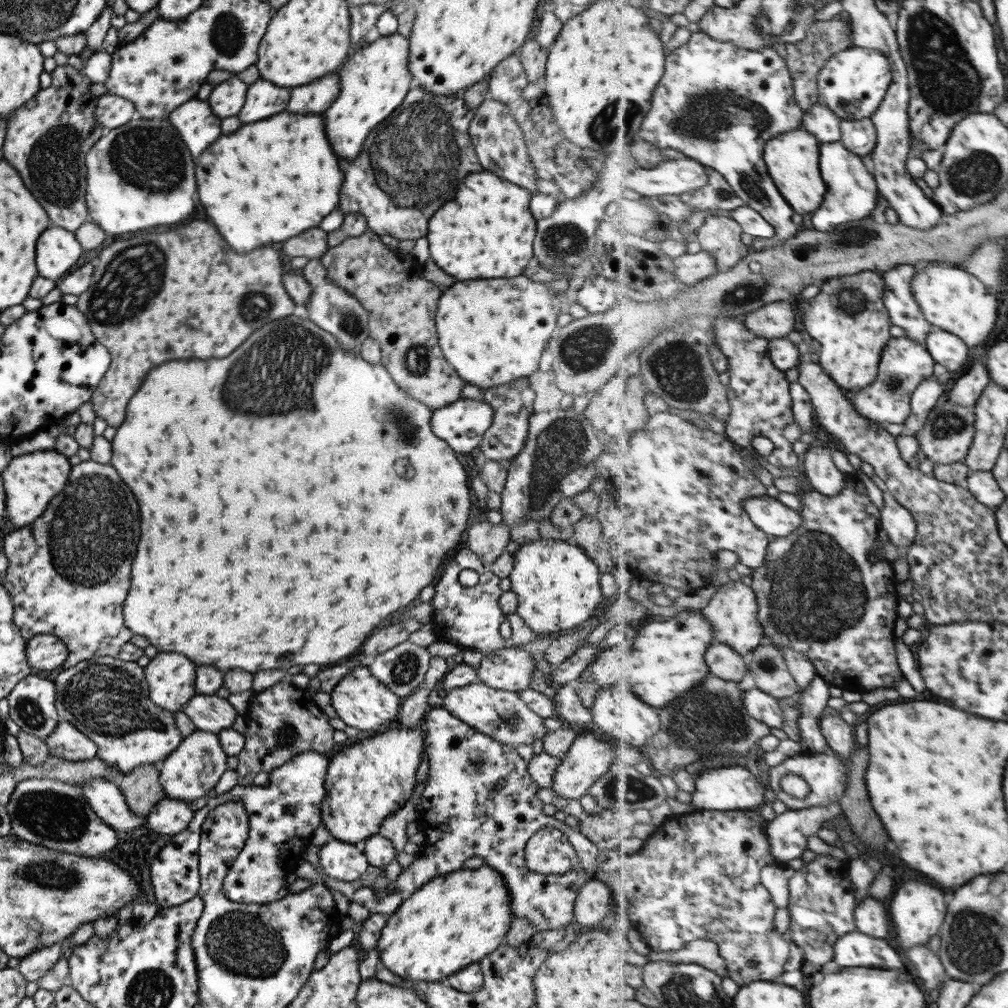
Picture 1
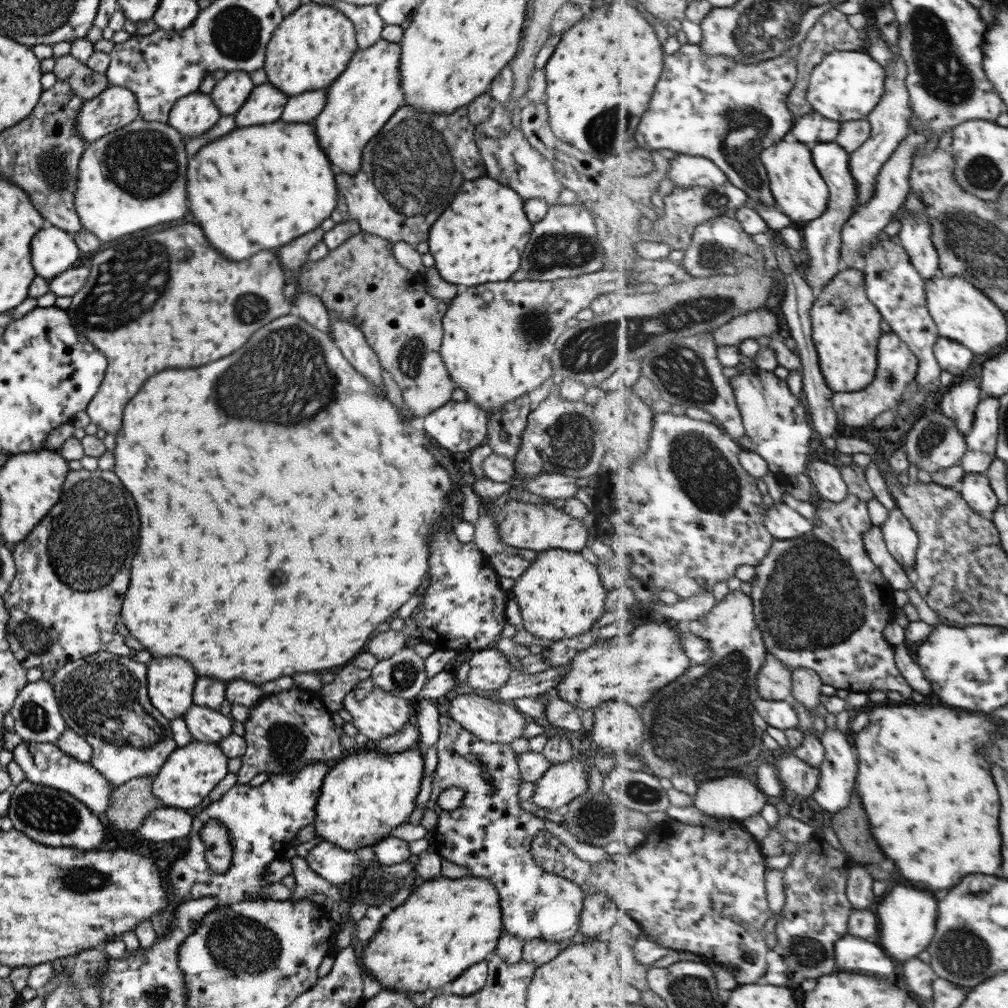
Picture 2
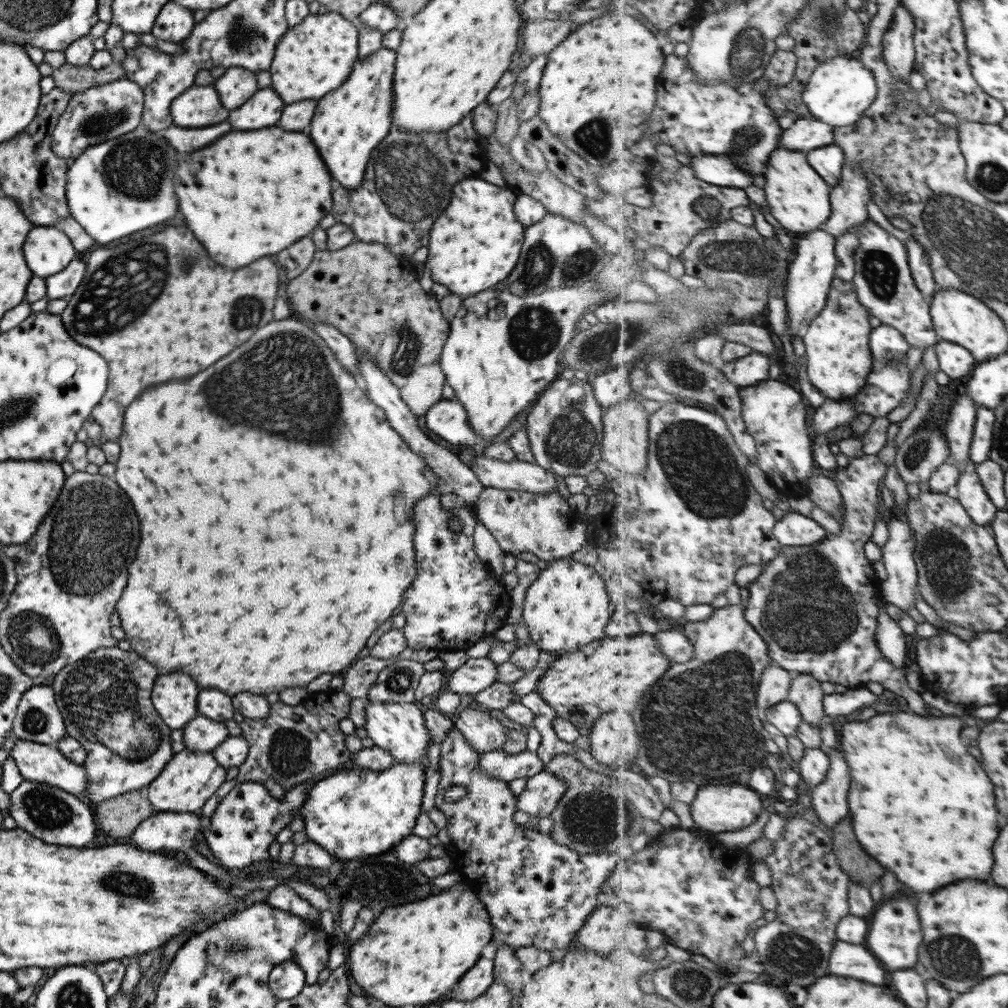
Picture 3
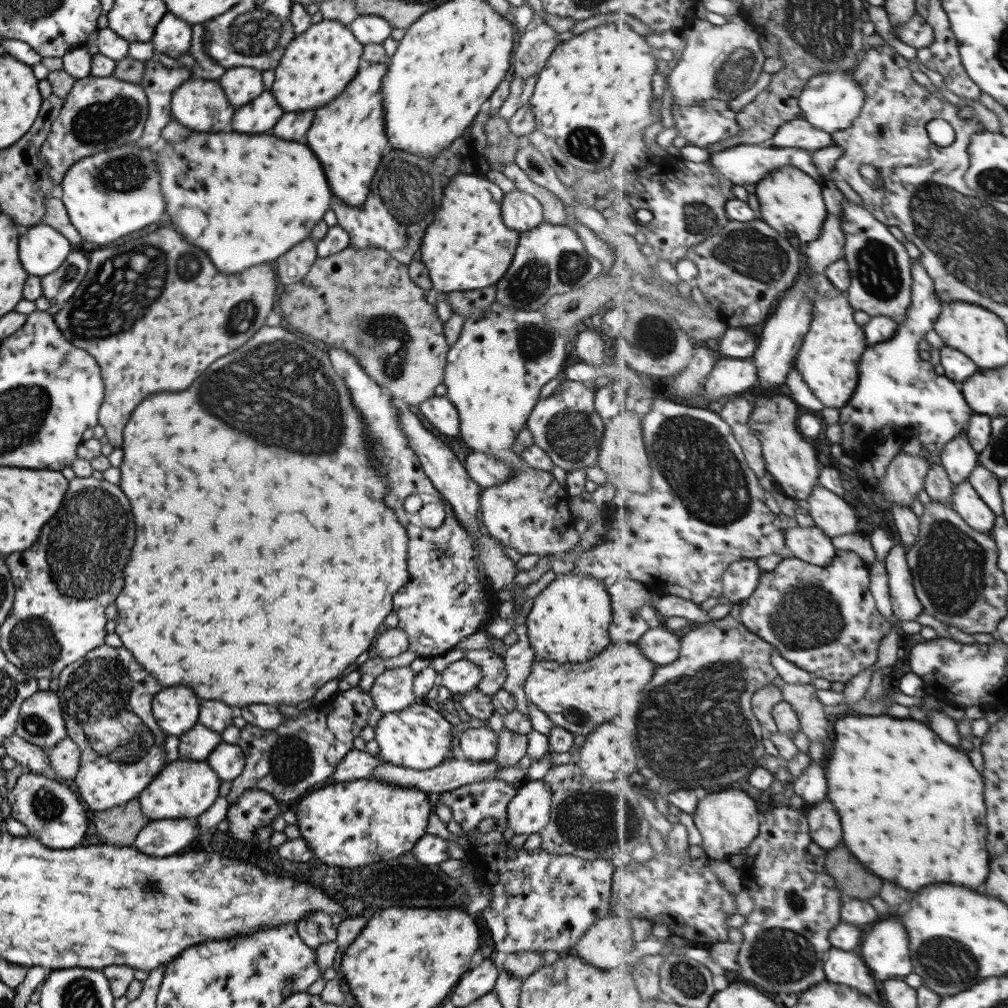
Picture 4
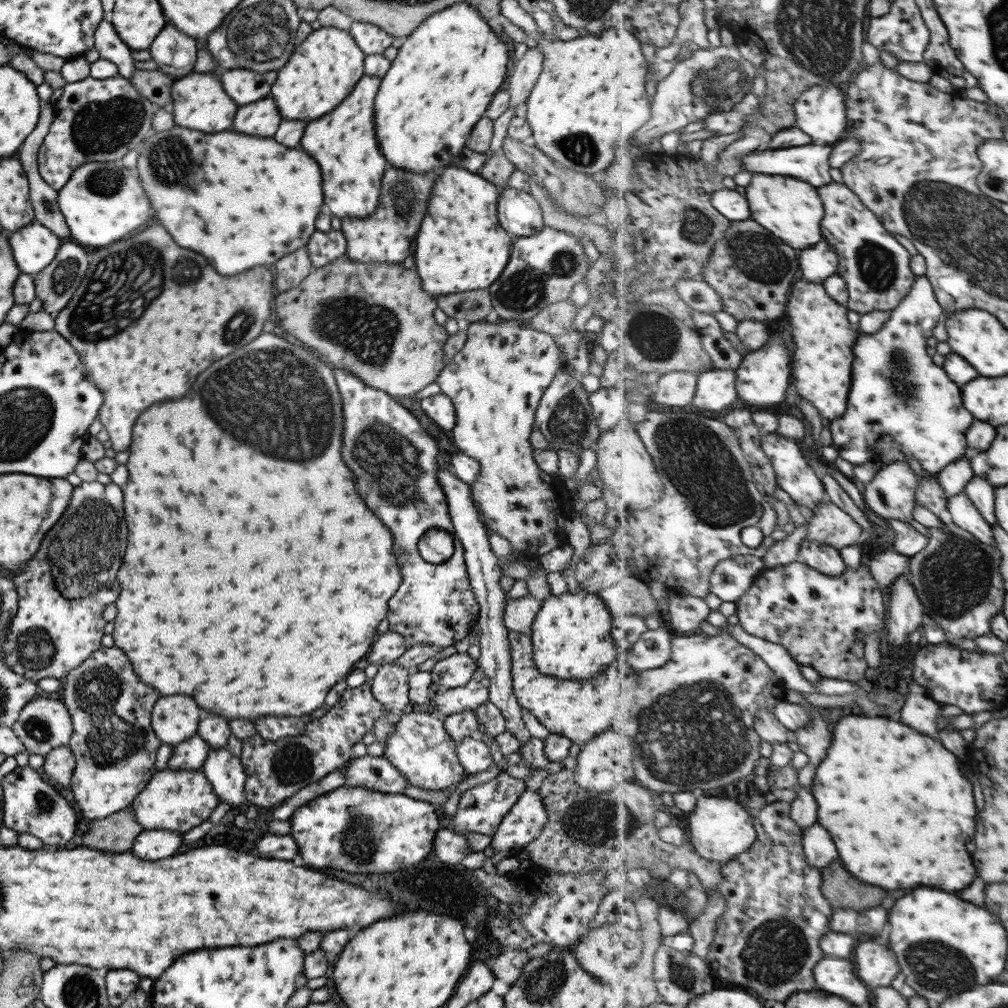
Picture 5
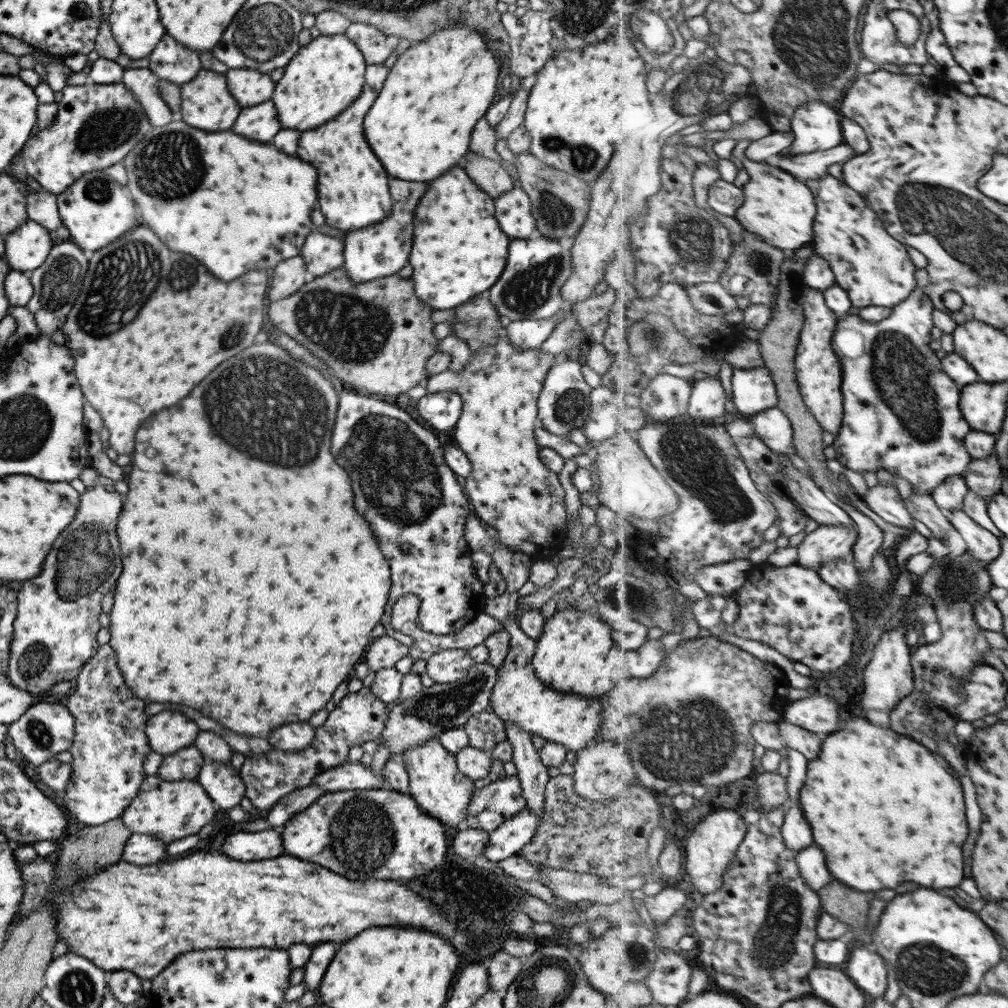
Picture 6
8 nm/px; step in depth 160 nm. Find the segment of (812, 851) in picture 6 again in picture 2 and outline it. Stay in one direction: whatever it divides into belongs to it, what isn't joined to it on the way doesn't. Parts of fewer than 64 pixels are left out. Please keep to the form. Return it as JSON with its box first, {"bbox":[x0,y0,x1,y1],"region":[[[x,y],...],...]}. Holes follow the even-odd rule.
{"bbox":[813,728,859,817],"region":[[[829,728],[823,733],[822,743],[826,748],[826,757],[820,766],[822,770],[820,787],[813,798],[828,817],[847,809],[851,804],[853,792],[855,792],[859,760],[857,760],[856,746],[849,742],[849,737],[851,737],[850,734],[841,732],[837,728]]]}

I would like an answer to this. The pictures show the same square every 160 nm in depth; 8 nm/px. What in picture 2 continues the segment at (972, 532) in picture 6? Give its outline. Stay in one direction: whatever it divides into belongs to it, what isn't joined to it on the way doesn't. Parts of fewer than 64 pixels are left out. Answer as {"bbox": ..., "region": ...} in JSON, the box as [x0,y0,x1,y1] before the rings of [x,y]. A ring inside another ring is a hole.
{"bbox":[959,473,1001,517],"region":[[[967,473],[959,491],[977,512],[986,517],[991,517],[1001,505],[985,473]]]}

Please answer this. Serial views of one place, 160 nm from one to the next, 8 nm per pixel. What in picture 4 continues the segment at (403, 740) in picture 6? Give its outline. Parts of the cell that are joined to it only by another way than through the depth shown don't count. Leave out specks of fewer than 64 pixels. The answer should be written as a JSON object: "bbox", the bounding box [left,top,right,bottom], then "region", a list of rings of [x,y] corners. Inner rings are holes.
{"bbox":[463,648,505,697],"region":[[[485,648],[463,650],[463,659],[470,660],[481,669],[481,681],[474,689],[487,697],[491,697],[501,689],[505,681],[505,668],[502,657]]]}

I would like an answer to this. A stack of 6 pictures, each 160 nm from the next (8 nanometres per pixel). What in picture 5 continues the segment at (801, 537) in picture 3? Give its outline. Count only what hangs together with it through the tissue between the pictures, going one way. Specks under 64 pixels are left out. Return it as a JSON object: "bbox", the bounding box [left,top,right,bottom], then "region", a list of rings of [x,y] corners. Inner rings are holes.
{"bbox":[800,537,849,576],"region":[[[807,537],[801,543],[800,556],[809,566],[828,575],[839,576],[845,572],[845,569],[849,568],[843,562],[839,549],[810,541]]]}

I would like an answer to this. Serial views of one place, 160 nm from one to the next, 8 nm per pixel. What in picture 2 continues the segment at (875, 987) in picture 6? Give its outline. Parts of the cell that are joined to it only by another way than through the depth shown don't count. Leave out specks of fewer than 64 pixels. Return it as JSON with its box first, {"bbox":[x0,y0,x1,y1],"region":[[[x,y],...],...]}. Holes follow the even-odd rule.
{"bbox":[875,886,937,960],"region":[[[897,886],[875,907],[881,922],[881,946],[893,960],[911,960],[931,944],[937,932],[937,898],[927,890]]]}

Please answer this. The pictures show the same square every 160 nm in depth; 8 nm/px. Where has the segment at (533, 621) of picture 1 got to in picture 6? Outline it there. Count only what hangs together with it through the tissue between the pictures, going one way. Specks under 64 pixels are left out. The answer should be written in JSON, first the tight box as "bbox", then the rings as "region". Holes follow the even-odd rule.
{"bbox":[531,606,632,699],"region":[[[567,606],[555,610],[544,619],[539,636],[535,640],[531,667],[535,677],[545,687],[583,698],[602,699],[613,689],[617,680],[627,684],[632,677],[629,671],[629,651],[615,648],[610,637],[610,626],[599,619],[594,610],[580,611]],[[619,672],[625,672],[623,676]]]}

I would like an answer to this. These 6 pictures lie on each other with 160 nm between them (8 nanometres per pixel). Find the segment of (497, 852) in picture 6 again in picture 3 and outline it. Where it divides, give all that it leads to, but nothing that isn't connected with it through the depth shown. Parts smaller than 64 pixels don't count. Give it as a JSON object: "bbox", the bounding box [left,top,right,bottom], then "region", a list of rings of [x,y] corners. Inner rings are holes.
{"bbox":[515,770,567,818],"region":[[[541,770],[526,779],[525,788],[515,802],[516,811],[543,818],[555,809],[567,789],[563,779]]]}

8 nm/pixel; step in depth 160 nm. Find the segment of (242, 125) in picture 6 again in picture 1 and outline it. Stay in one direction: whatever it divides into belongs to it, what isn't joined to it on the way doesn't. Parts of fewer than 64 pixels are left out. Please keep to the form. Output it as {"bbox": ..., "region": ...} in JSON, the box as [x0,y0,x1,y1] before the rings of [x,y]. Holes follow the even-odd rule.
{"bbox":[237,80,289,122],"region":[[[255,80],[247,86],[247,96],[241,112],[237,114],[241,122],[257,122],[285,110],[289,100],[287,88],[277,88],[267,80]]]}

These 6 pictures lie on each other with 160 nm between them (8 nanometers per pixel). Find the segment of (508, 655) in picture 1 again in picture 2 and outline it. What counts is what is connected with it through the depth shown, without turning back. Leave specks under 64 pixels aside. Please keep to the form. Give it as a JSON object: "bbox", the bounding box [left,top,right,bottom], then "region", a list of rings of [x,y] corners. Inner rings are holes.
{"bbox":[465,648,514,693],"region":[[[494,648],[472,652],[467,664],[469,672],[465,685],[473,688],[474,692],[487,690],[493,693],[514,674],[508,658]]]}

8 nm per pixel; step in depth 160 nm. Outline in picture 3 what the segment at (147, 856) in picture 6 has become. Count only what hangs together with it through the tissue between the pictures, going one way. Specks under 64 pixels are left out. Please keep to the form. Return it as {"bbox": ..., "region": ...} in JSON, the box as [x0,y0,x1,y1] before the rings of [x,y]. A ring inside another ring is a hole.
{"bbox":[129,812,200,852],"region":[[[153,812],[135,827],[129,842],[147,852],[186,850],[200,830],[199,818],[191,813]]]}

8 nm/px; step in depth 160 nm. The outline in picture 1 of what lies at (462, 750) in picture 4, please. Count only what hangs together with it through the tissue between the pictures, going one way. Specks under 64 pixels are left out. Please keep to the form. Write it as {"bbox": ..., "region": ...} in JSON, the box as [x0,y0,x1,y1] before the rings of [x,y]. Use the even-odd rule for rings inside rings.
{"bbox":[435,682,546,750],"region":[[[477,682],[477,684],[467,684],[442,692],[435,697],[435,701],[448,714],[468,724],[476,732],[481,732],[497,743],[508,745],[515,750],[519,745],[531,745],[546,734],[543,719],[533,714],[516,692],[493,690]]]}

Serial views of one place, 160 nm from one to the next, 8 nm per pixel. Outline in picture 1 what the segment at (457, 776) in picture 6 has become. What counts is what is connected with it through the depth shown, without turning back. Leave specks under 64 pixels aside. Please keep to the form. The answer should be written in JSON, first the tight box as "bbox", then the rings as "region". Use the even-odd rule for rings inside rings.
{"bbox":[331,666,400,732],"region":[[[353,666],[349,672],[337,682],[331,694],[331,707],[339,720],[342,720],[347,727],[355,728],[362,732],[375,732],[382,726],[391,725],[391,720],[397,720],[397,706],[400,698],[393,695],[387,687],[379,680],[371,676],[366,666]]]}

